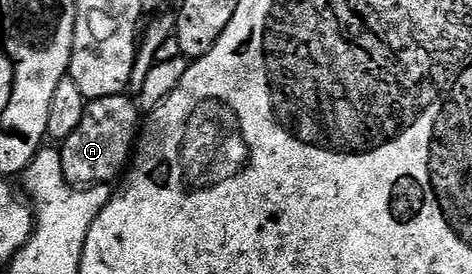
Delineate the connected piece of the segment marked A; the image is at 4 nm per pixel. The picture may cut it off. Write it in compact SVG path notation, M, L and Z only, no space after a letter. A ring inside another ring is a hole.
M127 94L85 102L82 122L59 144L66 181L77 187L112 185L125 174L142 127L142 114Z

